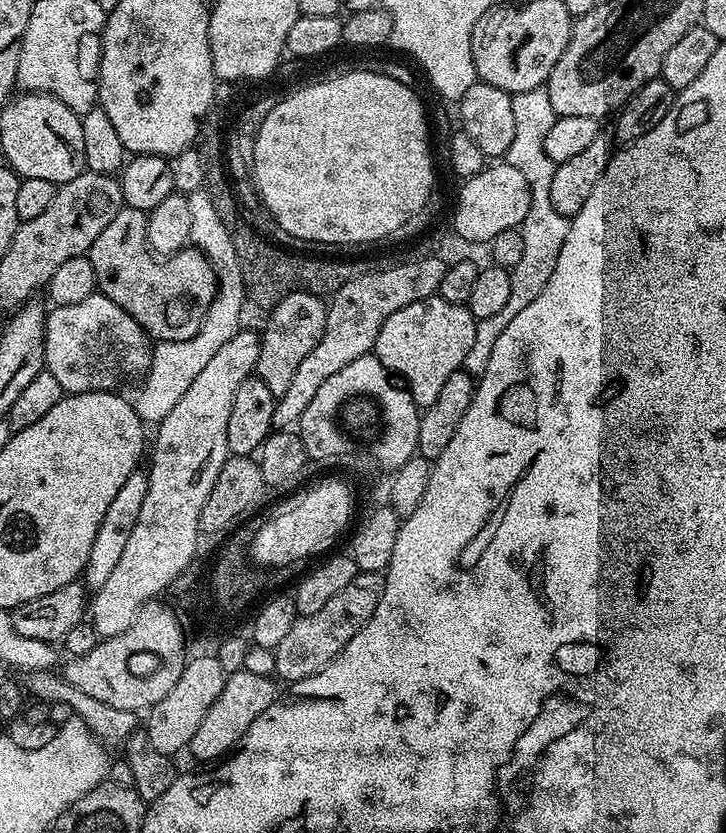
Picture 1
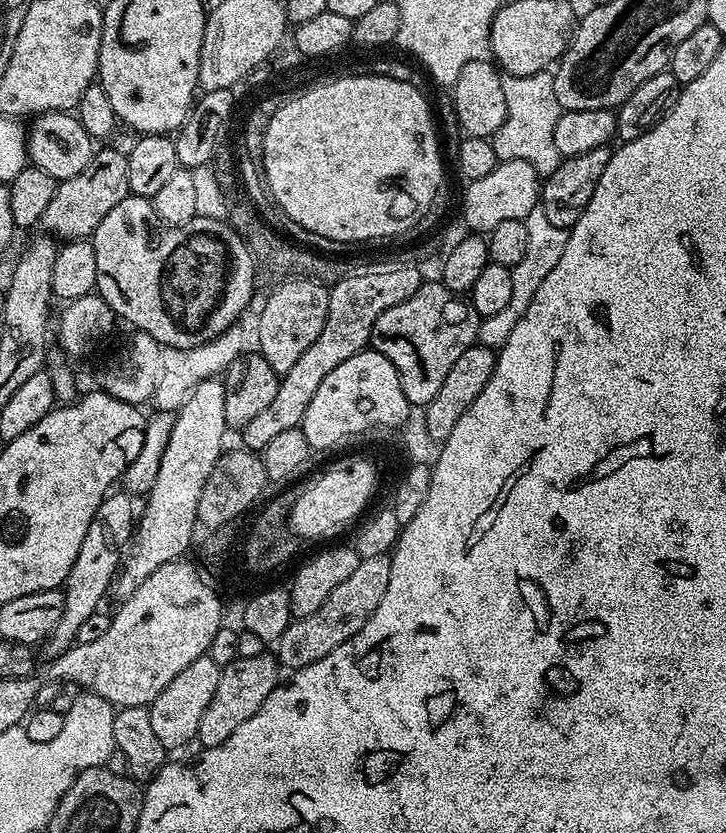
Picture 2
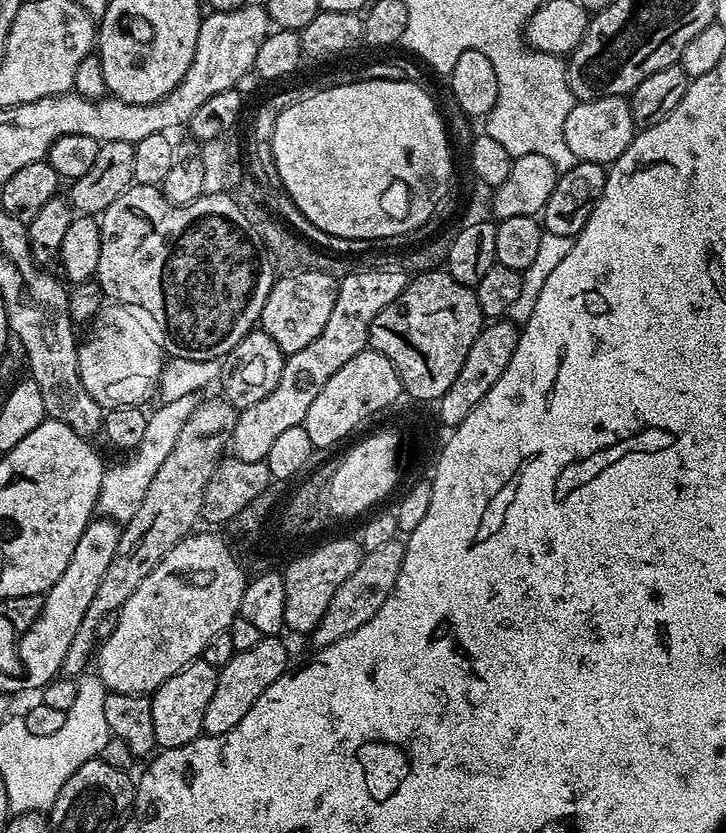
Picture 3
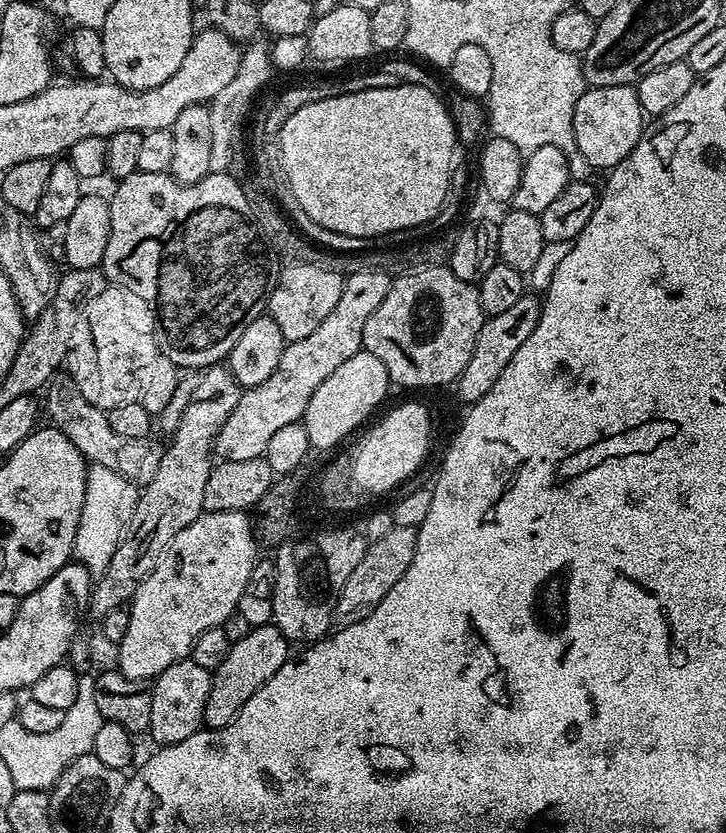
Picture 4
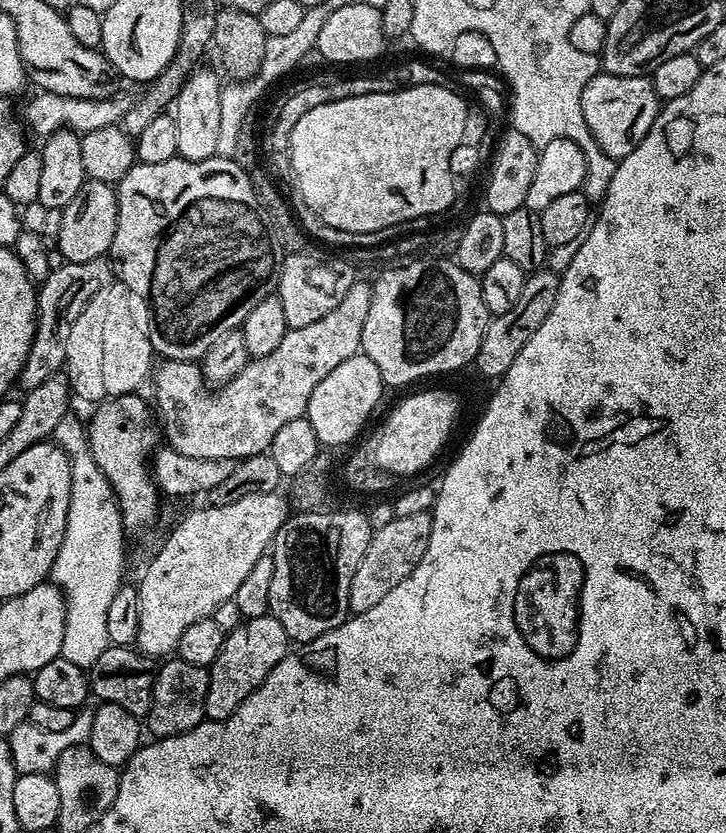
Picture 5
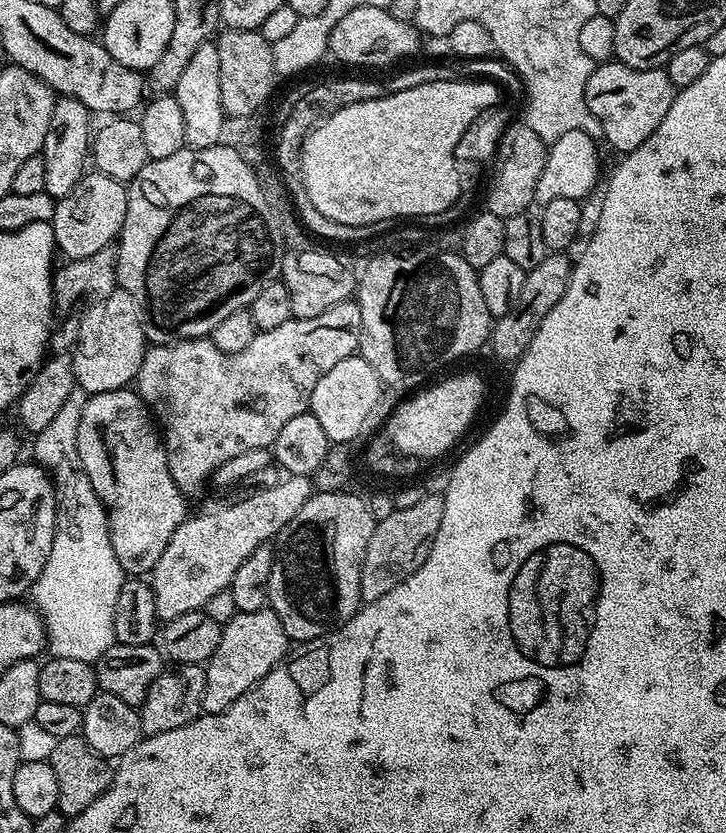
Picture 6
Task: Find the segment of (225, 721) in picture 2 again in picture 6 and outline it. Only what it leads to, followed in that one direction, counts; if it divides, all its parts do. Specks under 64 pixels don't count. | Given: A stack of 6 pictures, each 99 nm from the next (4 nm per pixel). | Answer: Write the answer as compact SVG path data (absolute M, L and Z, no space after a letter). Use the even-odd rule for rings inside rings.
M265 606L262 610L253 612L237 612L234 618L230 618L230 622L222 625L218 650L214 650L204 668L206 686L202 694L203 711L225 712L238 698L242 698L242 694L246 694L259 680L266 678L266 674L270 674L270 670L274 670L276 663L284 659L289 651L290 641L286 630L282 630L282 622L278 622L278 614L274 614L271 607Z

